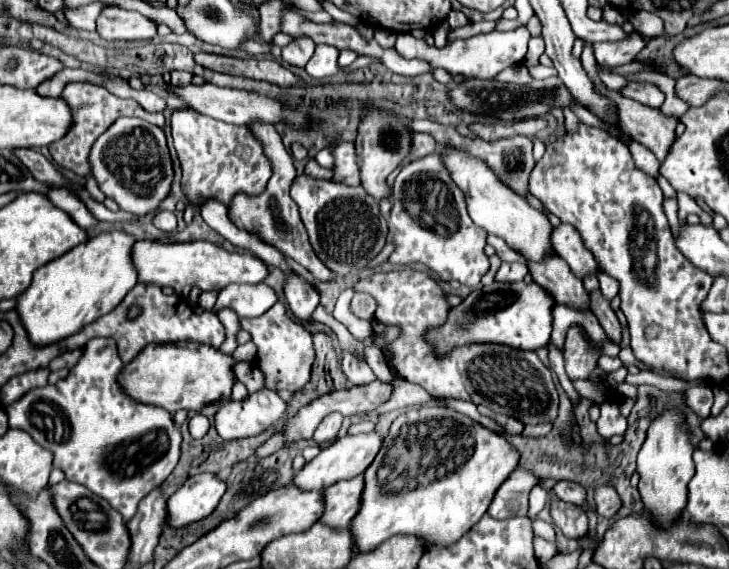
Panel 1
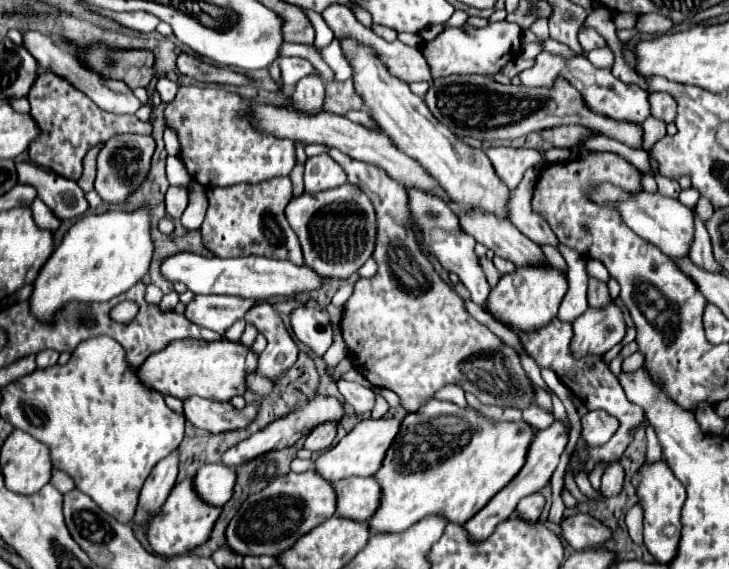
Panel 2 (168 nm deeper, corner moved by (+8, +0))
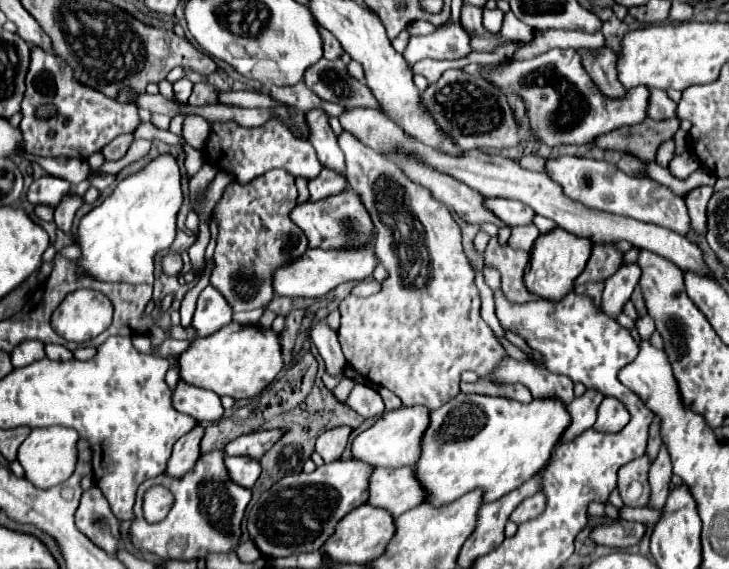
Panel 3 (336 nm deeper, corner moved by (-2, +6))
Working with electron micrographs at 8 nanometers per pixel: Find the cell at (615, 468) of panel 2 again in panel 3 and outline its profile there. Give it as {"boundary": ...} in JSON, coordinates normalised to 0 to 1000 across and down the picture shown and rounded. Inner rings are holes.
{"boundary":[[[886,800],[859,814],[859,821],[850,821],[848,859],[850,859],[850,873],[856,888],[886,891],[889,870],[892,870],[889,824],[892,824],[892,810]]]}

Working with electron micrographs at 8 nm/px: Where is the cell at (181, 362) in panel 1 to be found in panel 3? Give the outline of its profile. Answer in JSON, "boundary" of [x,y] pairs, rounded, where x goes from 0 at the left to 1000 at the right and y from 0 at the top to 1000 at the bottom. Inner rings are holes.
{"boundary":[[[316,568],[283,596],[266,596],[263,606],[241,624],[247,663],[269,680],[296,687],[302,698],[316,694],[321,701],[357,694],[384,656],[390,631],[381,603],[381,589],[373,578],[357,578],[354,571]]]}

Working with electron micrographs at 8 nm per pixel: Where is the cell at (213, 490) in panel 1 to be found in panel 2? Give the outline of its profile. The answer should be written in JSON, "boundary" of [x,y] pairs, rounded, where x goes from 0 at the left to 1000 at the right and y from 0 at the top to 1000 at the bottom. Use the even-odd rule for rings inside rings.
{"boundary":[[[285,814],[272,828],[266,852],[274,873],[288,888],[307,888],[321,866],[324,828],[307,814]]]}

